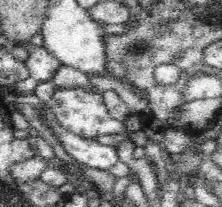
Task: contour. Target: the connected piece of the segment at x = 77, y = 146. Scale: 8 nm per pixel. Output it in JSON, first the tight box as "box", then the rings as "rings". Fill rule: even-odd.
{"box":[44,105,120,171],"rings":[[[47,105],[44,106],[44,114],[52,128],[54,135],[58,137],[60,143],[76,161],[88,166],[89,168],[98,168],[98,170],[108,171],[116,166],[120,161],[119,148],[110,145],[100,144],[96,139],[84,139],[66,131],[61,130],[54,122],[53,114],[49,112]]]}

